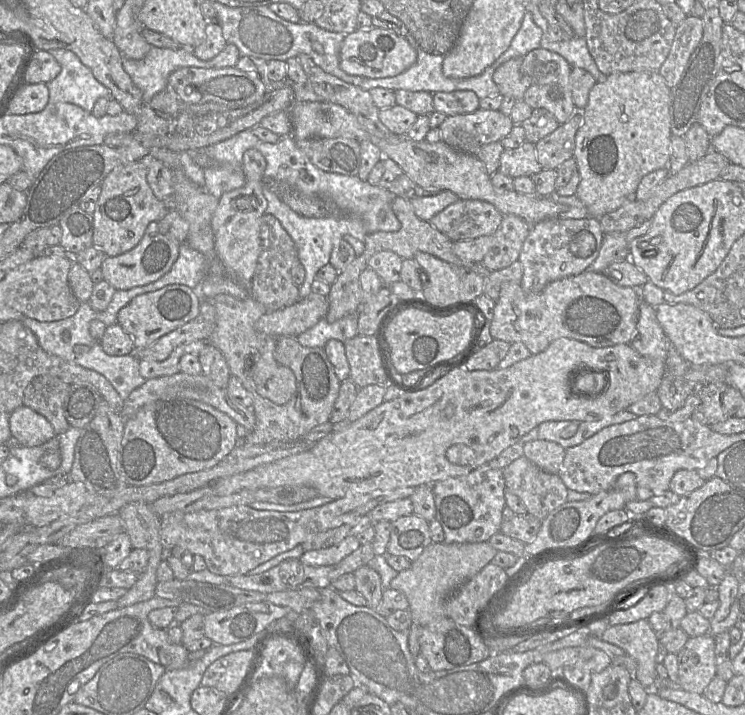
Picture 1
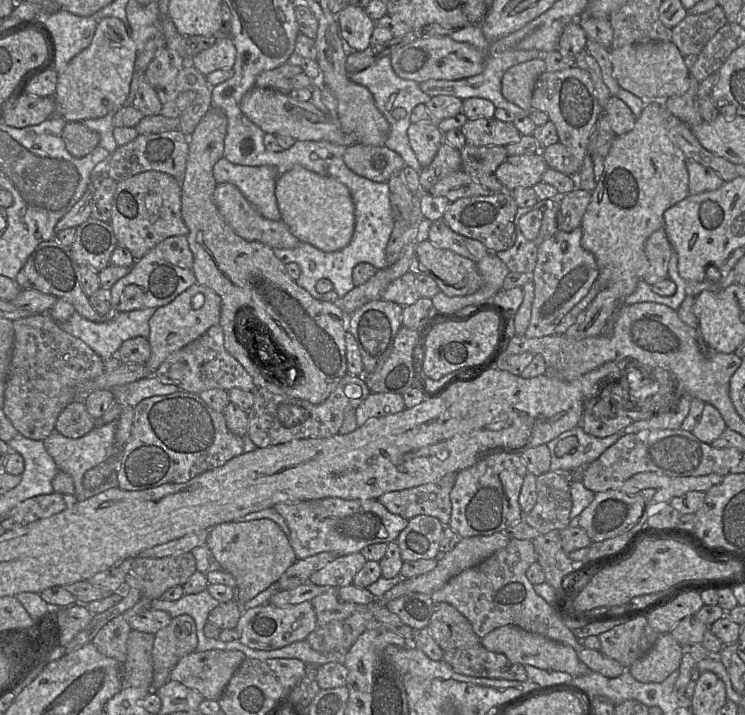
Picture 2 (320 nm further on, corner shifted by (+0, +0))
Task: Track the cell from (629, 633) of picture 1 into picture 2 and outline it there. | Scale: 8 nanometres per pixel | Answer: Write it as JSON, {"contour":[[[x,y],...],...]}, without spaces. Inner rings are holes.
{"contour":[[[671,632],[660,633],[649,652],[626,670],[640,682],[660,683],[679,668],[683,654]]]}

